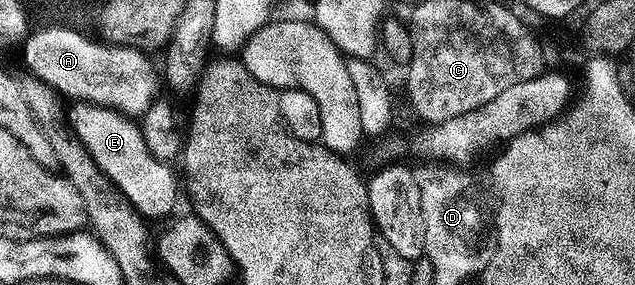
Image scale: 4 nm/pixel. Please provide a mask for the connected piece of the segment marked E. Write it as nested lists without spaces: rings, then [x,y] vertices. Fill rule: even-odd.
[[[75,103],[70,107],[72,109],[67,115],[65,113],[66,124],[87,149],[100,173],[119,190],[136,213],[144,219],[170,218],[175,196],[181,193],[181,185],[177,180],[176,170],[174,173],[168,162],[162,161],[157,155],[153,155],[153,151],[149,151],[142,128],[118,109],[106,109],[90,103]]]

